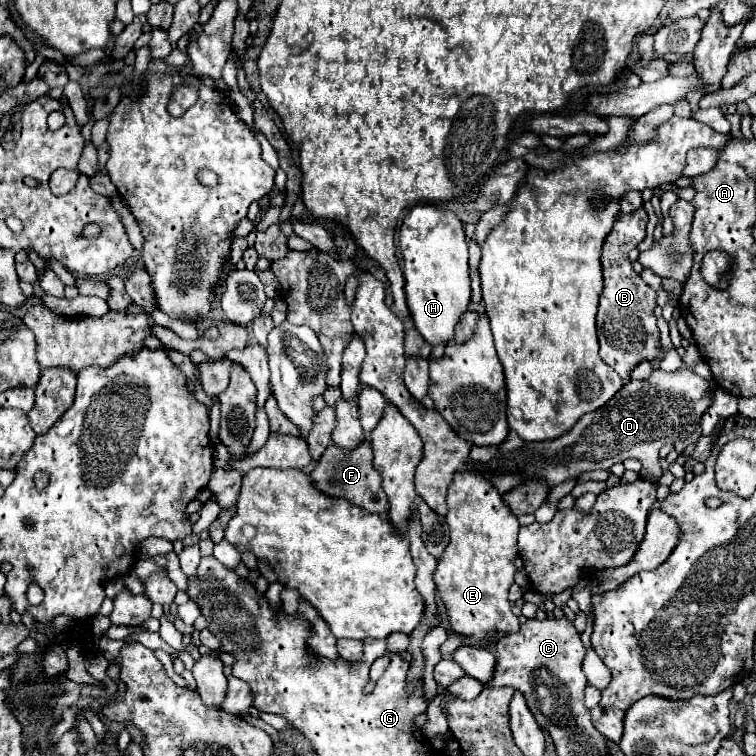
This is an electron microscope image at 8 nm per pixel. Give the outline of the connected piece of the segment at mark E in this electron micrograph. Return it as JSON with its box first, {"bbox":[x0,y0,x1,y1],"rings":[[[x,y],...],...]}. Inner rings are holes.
{"bbox":[432,469,520,639],"rings":[[[460,469],[460,473],[454,475],[450,489],[448,489],[448,513],[446,523],[450,527],[450,543],[444,549],[444,555],[438,559],[438,565],[432,573],[432,579],[436,583],[436,589],[440,593],[440,599],[446,607],[446,615],[450,619],[450,629],[454,633],[474,637],[474,639],[490,639],[498,633],[516,633],[520,631],[518,617],[512,613],[512,603],[508,599],[508,589],[514,583],[514,571],[516,571],[516,537],[520,523],[518,519],[508,511],[508,507],[502,501],[502,495],[482,477],[468,469]]]}

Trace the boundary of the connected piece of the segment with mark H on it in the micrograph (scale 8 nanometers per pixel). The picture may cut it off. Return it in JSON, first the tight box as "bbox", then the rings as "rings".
{"bbox":[400,205,470,347],"rings":[[[432,205],[412,207],[400,227],[400,253],[406,305],[416,331],[432,347],[448,345],[454,339],[456,323],[470,305],[468,245],[460,219],[452,211]]]}

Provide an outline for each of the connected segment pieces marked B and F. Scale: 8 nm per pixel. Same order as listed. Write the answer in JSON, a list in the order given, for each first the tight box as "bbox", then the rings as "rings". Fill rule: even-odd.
[{"bbox":[596,207,660,381],"rings":[[[644,207],[634,209],[632,213],[620,213],[614,221],[612,231],[604,239],[600,257],[604,275],[604,289],[600,293],[600,305],[596,315],[600,357],[622,377],[622,381],[630,381],[630,373],[638,363],[652,361],[660,355],[660,333],[654,317],[656,291],[646,285],[638,273],[634,273],[628,259],[628,253],[636,249],[638,243],[644,239],[646,223],[648,213]]]},{"bbox":[310,443,388,513],"rings":[[[364,443],[364,447],[356,447],[356,451],[344,451],[336,445],[328,447],[328,451],[324,451],[322,459],[310,471],[310,475],[316,483],[316,487],[332,497],[348,499],[350,503],[354,503],[366,511],[372,511],[372,513],[386,513],[386,509],[388,509],[388,501],[386,501],[386,495],[380,485],[380,473],[372,467],[370,443]]]}]

